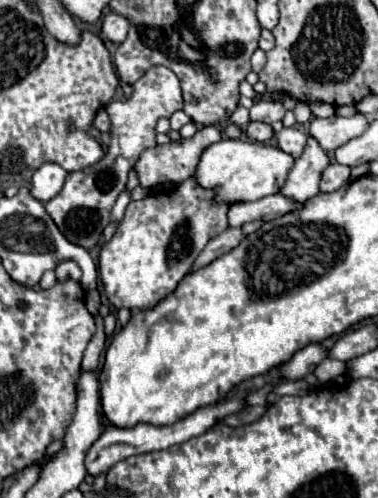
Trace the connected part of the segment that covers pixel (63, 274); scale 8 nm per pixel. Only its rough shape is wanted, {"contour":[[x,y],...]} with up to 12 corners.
{"contour":[[70,260],[58,264],[58,282],[76,280],[82,276],[78,264]]}

